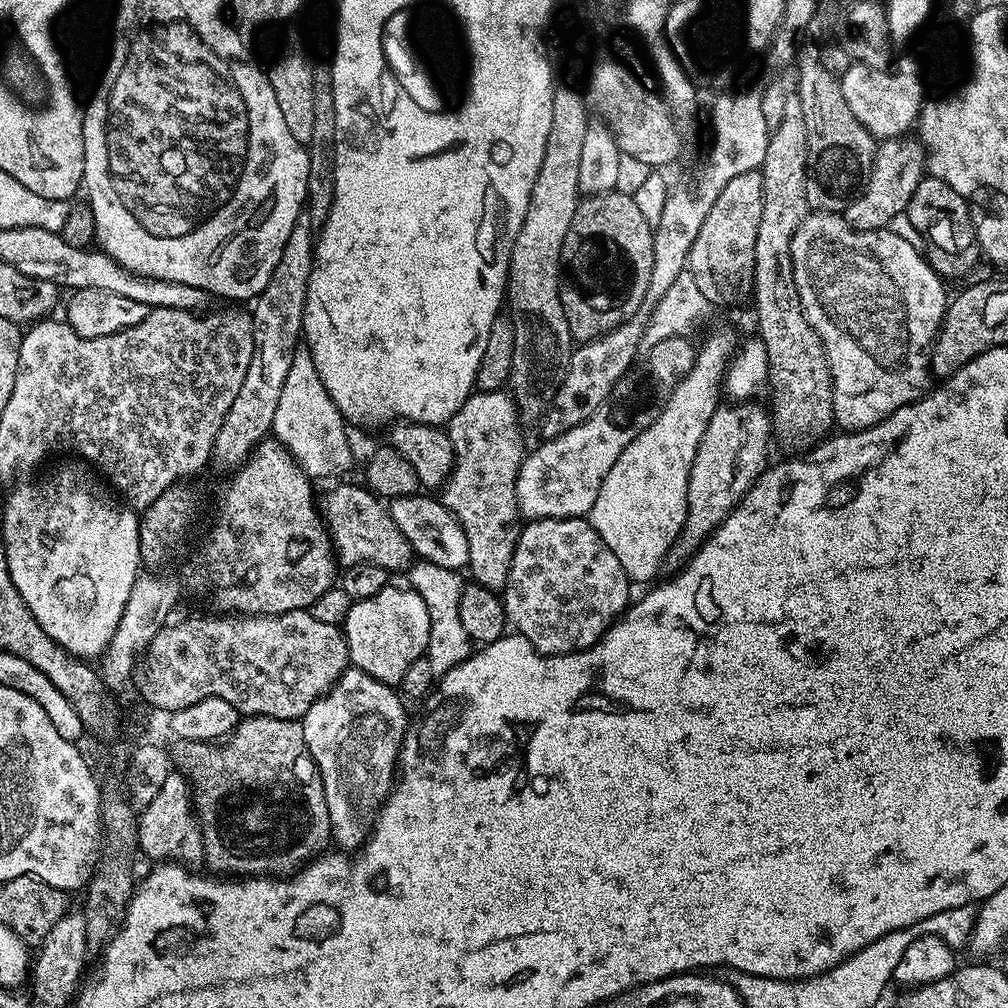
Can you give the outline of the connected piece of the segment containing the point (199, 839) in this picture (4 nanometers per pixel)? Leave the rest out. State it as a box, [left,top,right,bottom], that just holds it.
[137,771,204,870]

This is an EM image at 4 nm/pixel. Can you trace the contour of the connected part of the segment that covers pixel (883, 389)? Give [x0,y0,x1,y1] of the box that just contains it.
[790,210,949,432]

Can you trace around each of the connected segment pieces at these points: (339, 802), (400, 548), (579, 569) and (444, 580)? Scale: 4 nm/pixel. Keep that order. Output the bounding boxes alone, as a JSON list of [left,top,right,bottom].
[[302,666,410,850],[319,484,414,574],[502,519,630,656],[409,560,472,678]]

